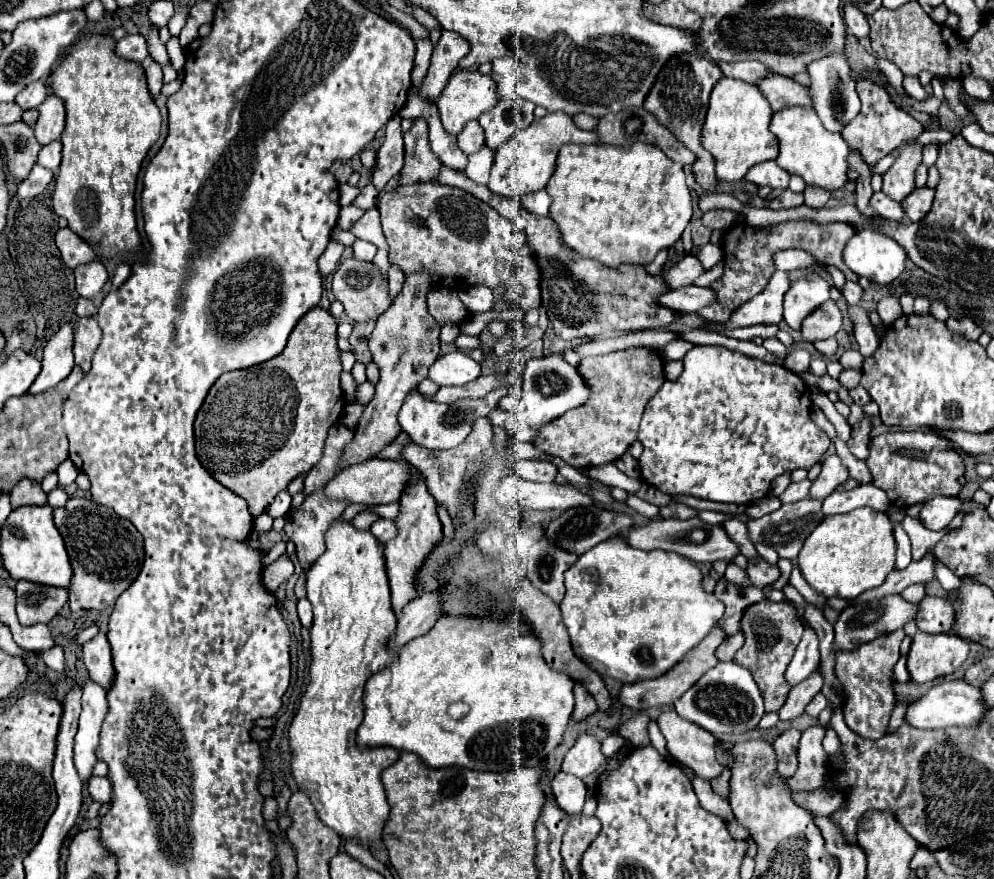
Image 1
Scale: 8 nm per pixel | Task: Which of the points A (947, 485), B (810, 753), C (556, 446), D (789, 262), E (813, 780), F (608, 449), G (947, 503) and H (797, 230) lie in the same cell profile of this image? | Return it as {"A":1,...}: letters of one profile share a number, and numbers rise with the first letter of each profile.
{"A":1,"B":2,"C":3,"D":4,"E":2,"F":3,"G":5,"H":6}

